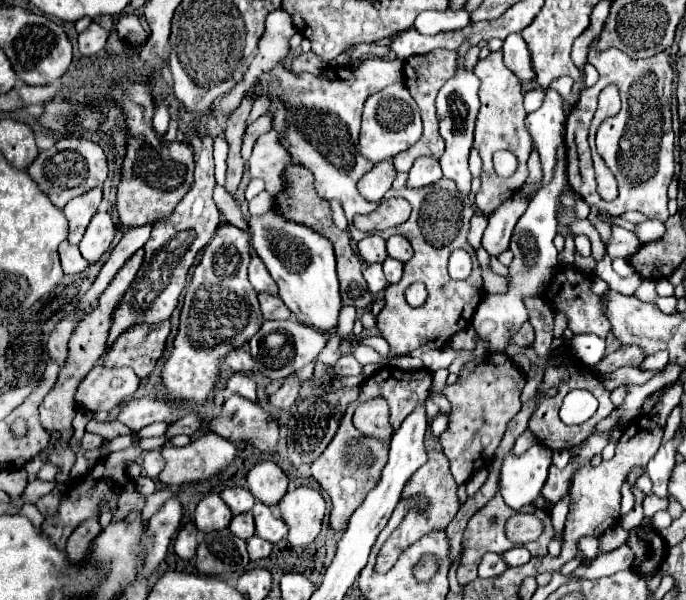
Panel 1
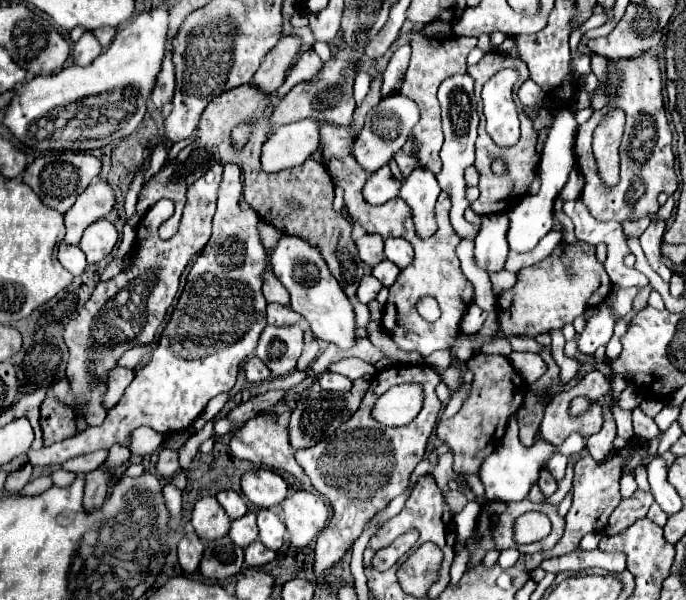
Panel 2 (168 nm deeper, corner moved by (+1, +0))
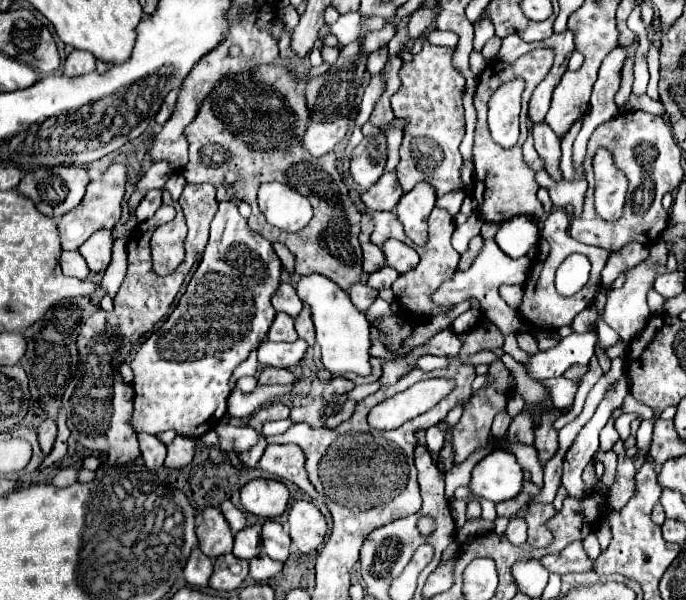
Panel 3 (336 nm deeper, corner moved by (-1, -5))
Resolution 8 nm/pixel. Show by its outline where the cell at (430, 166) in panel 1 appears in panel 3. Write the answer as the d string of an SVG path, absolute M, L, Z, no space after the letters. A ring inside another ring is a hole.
M417 183L409 193L405 193L397 207L395 213L399 217L399 221L405 227L407 237L415 243L415 245L425 245L427 243L427 219L431 209L435 207L435 187L431 187L429 183Z

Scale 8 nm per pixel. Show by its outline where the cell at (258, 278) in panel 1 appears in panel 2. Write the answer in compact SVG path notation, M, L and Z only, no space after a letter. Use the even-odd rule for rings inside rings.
M267 270L267 274L263 274L263 294L265 294L267 302L277 302L277 304L289 306L289 292L287 292L287 288L283 288L283 284L275 278L275 274L271 270Z

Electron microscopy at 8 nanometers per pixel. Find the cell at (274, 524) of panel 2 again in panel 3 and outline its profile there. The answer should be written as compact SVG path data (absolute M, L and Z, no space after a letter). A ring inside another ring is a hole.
M267 519L263 523L263 533L261 533L261 545L263 551L275 559L275 561L285 561L289 557L289 545L291 545L291 537L287 535L287 531L283 529L283 525L279 521Z

